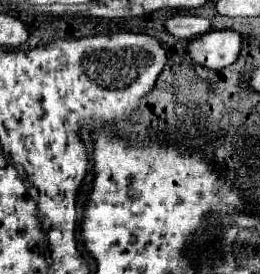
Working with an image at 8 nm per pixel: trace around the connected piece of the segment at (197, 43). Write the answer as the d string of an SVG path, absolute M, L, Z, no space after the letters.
M211 30L189 44L189 56L211 70L221 70L239 58L243 38L237 30Z

